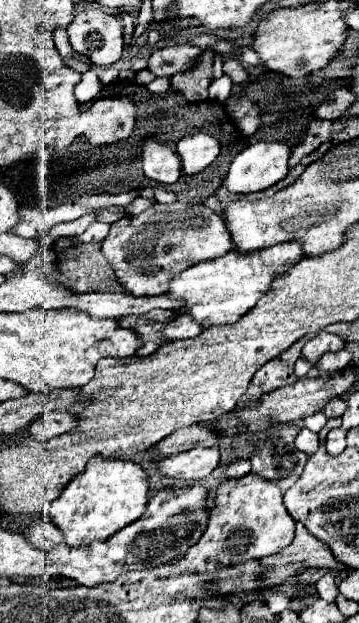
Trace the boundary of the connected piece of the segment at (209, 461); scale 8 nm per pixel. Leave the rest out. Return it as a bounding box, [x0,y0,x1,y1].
[153,446,219,482]

